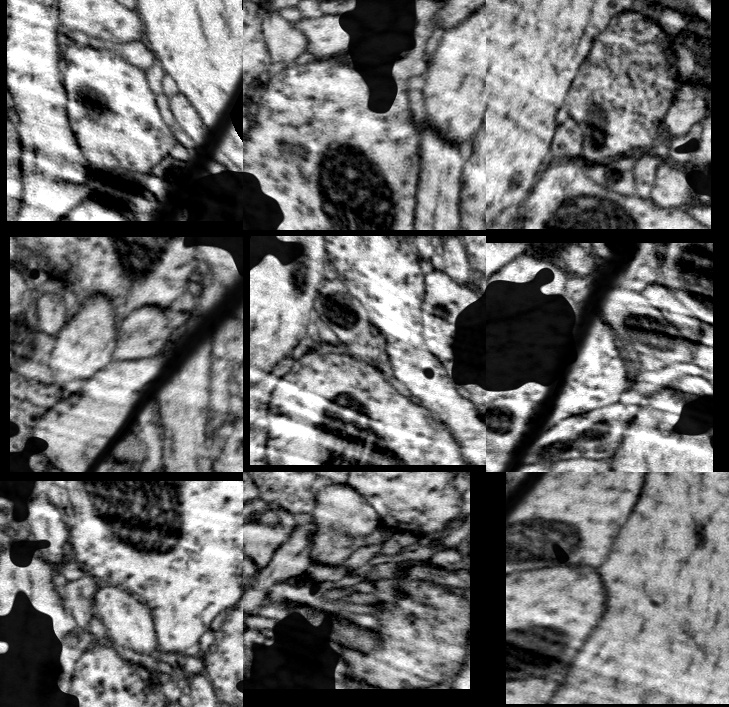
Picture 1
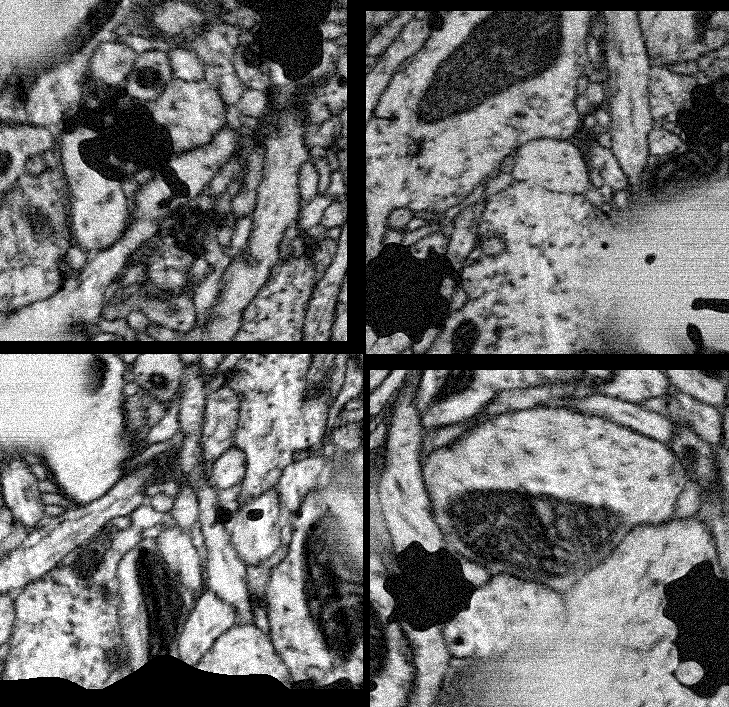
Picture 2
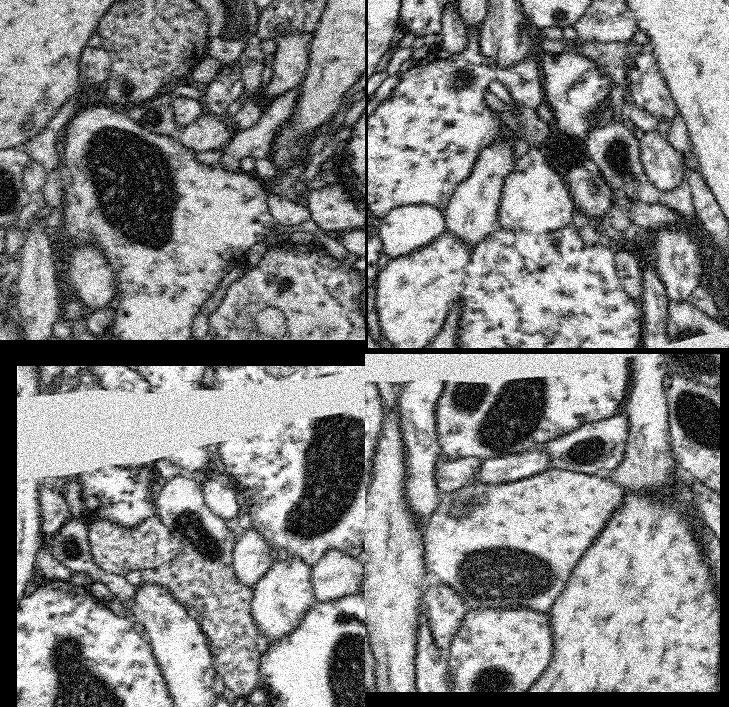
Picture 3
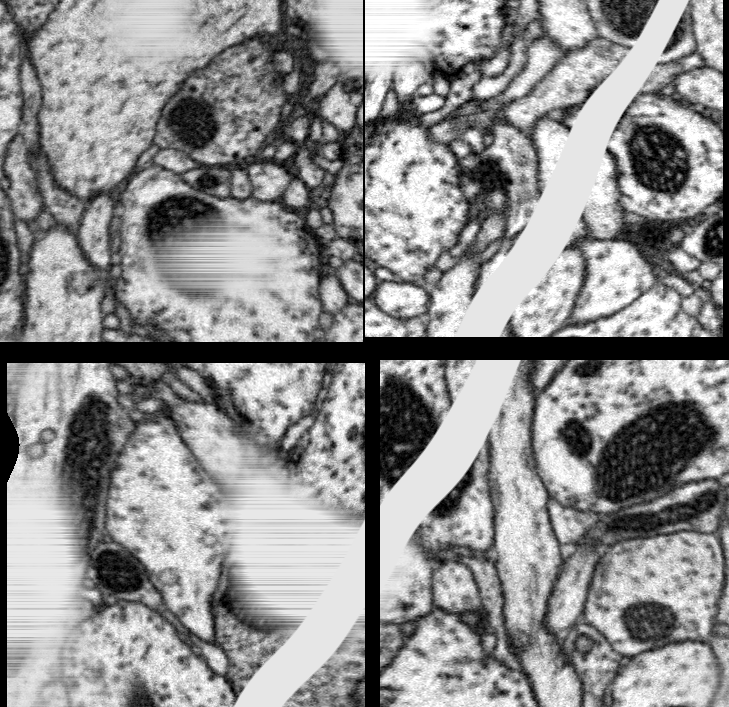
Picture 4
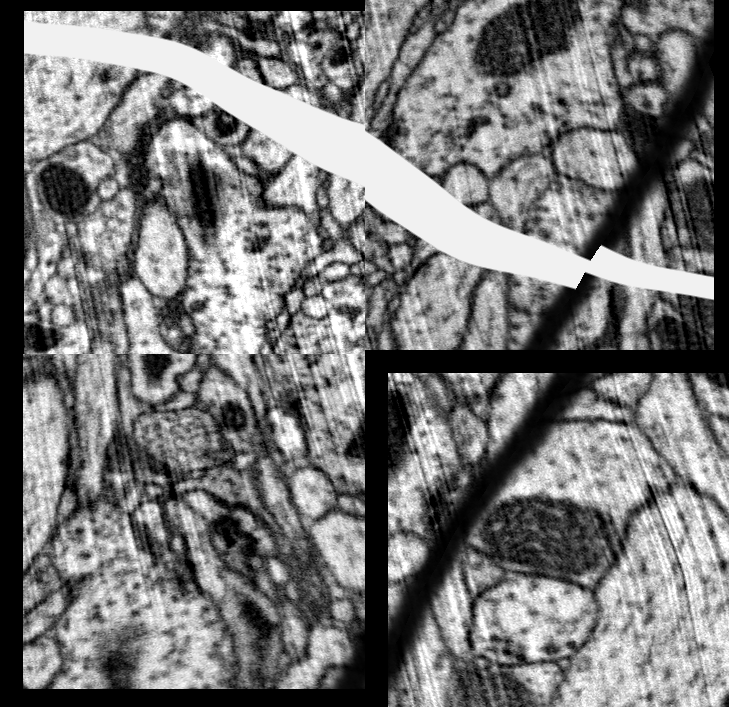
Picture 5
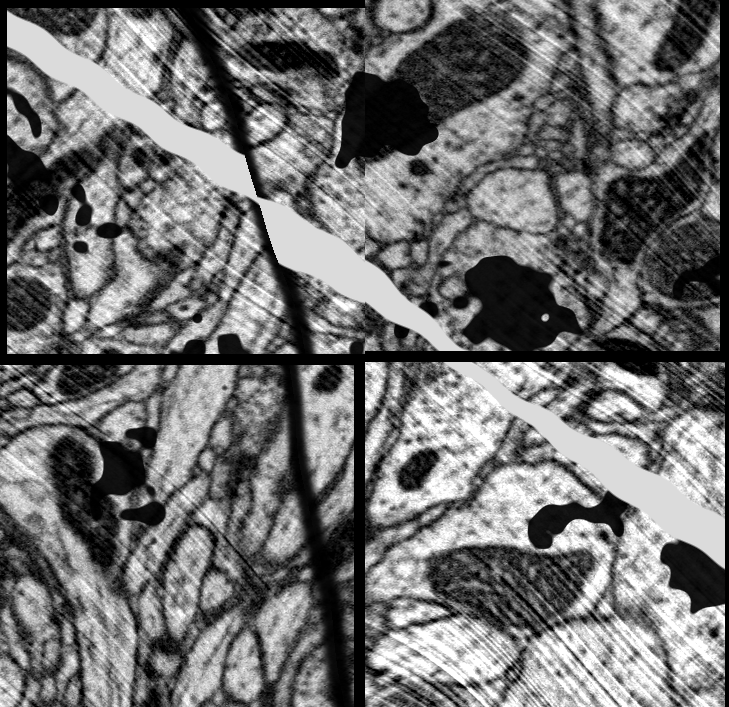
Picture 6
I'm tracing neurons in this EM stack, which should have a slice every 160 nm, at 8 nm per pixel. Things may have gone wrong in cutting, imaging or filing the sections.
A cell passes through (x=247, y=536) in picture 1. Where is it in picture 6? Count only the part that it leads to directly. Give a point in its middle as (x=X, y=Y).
(x=269, y=119)

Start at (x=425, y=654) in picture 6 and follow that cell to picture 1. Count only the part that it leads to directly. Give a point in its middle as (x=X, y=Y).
(x=533, y=615)

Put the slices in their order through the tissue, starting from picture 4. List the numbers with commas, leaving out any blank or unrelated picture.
4, 1, 3, 5, 2, 6

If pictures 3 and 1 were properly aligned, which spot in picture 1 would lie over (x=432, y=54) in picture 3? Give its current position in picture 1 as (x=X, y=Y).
(x=414, y=550)

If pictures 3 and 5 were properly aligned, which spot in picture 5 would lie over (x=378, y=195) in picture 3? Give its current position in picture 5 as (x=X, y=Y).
(x=431, y=147)

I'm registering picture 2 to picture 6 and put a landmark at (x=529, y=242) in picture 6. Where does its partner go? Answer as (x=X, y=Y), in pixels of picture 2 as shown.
(x=564, y=199)

